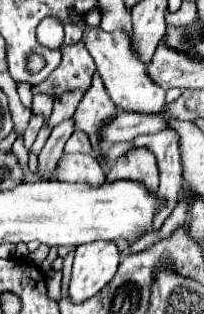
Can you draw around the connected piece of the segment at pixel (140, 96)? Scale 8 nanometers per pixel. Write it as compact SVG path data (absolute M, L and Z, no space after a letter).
M75 16L73 24L81 26L83 30L83 44L85 48L89 48L89 54L95 60L97 72L111 96L111 100L115 102L115 106L125 108L125 110L135 110L135 112L161 112L165 108L165 90L157 88L157 84L153 84L153 80L149 80L149 76L145 76L145 64L141 64L141 60L137 60L137 56L131 50L131 42L127 38L127 34L123 30L117 32L105 32L103 28L91 28L87 26L83 16Z

